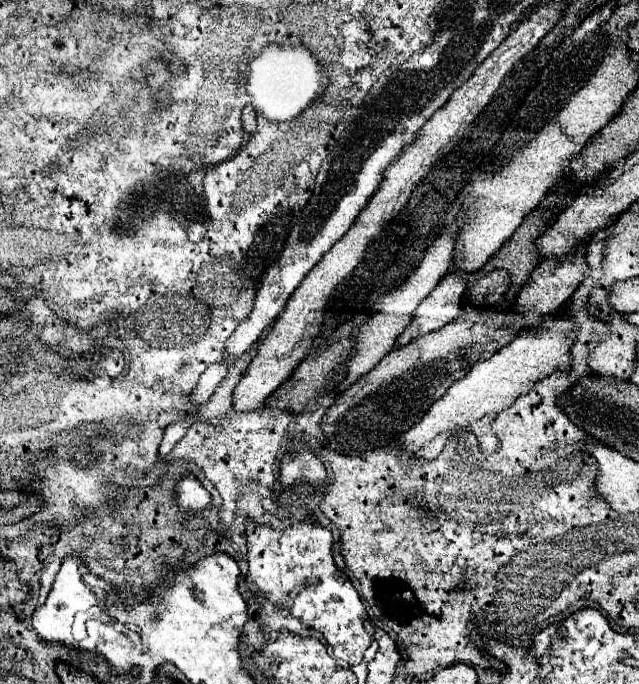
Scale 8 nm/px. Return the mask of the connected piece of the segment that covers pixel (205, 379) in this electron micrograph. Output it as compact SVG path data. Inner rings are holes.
M223 363L223 365L211 365L211 367L201 375L199 385L197 385L197 389L193 391L193 395L191 395L193 405L205 403L205 401L213 395L213 391L217 389L217 385L221 383L223 377L225 377L225 363Z

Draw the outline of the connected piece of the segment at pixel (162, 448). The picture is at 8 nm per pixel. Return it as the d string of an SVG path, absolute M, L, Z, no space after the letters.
M175 421L171 423L167 429L165 429L165 435L163 435L163 441L159 445L159 457L167 457L167 453L171 451L171 447L185 435L187 427L191 425L191 421Z

